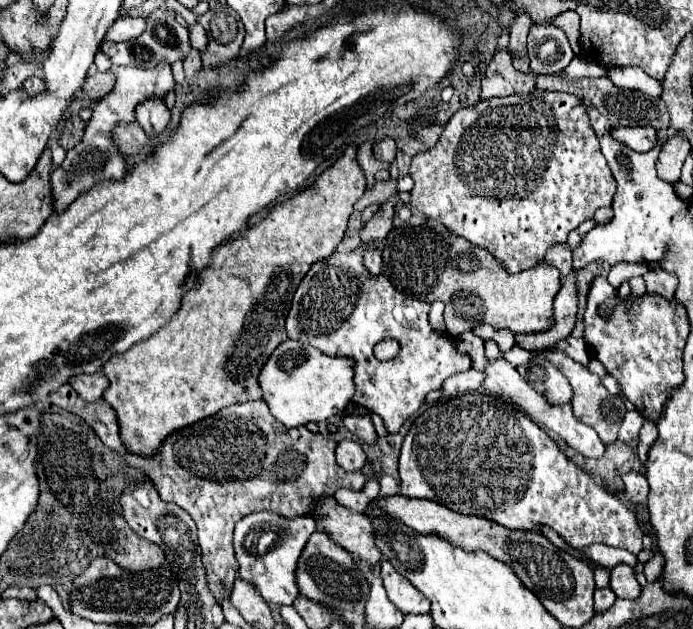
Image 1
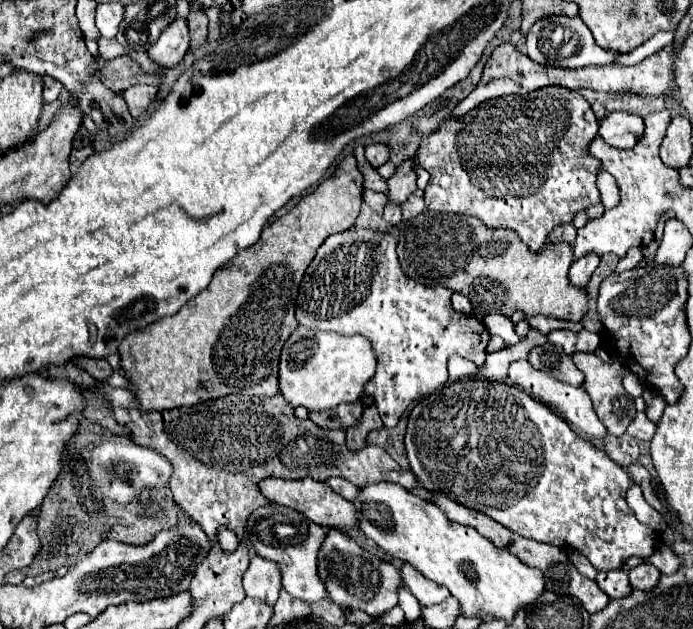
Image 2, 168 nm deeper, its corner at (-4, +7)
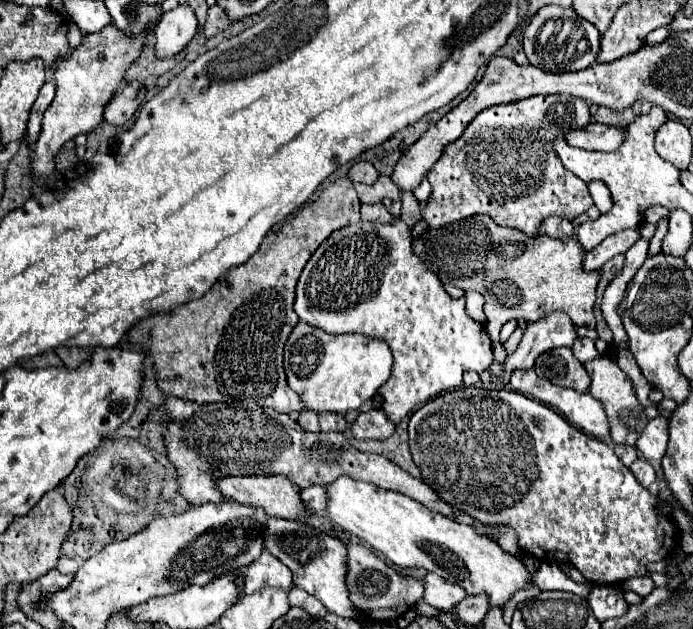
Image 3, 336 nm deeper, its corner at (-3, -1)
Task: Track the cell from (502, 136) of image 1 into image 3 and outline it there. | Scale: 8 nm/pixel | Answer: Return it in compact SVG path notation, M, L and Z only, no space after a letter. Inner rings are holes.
M565 94L531 96L527 100L483 110L469 122L461 138L445 146L441 158L429 170L427 180L431 182L433 190L423 210L425 222L433 228L439 228L475 214L487 214L493 216L499 226L511 226L523 230L527 236L537 238L541 224L549 216L557 214L565 220L581 216L593 206L593 200L589 196L587 184L561 164L557 152L553 150L553 140L557 136L565 136L565 132L571 132L575 128L585 128L589 124L589 118L589 106L581 98Z

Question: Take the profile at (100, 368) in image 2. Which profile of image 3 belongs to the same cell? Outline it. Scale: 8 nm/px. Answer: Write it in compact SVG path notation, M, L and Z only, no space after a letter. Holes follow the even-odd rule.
M57 348L55 352L57 352L57 356L63 360L63 364L65 364L67 368L79 368L79 364L83 364L83 362L87 362L87 360L91 358L91 350Z

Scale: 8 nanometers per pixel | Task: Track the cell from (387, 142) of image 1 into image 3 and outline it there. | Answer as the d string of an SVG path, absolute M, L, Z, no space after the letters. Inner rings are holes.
M355 162L349 170L349 178L353 182L363 182L363 184L373 184L379 178L379 172L375 170L375 166L371 162Z

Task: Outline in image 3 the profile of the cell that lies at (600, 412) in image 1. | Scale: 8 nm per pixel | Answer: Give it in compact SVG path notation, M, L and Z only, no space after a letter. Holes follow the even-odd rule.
M601 356L601 358L595 358L595 360L589 360L585 362L585 370L591 378L591 386L589 386L589 394L593 398L597 398L603 408L605 408L605 414L609 418L609 426L611 426L611 438L615 444L635 444L635 440L639 438L641 430L645 428L647 424L647 416L643 412L643 406L639 404L639 400L635 398L633 394L633 386L631 386L631 380L621 372L621 368L617 366L617 362L613 362L611 358L607 356Z

